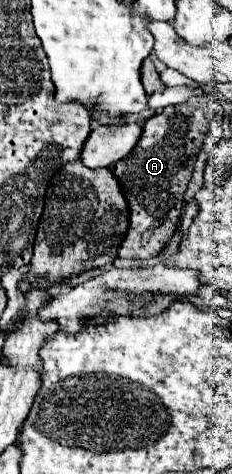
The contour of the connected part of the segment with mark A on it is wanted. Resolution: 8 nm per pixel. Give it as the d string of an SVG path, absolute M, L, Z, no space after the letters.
M192 96L190 100L174 106L166 106L156 116L148 118L142 126L142 136L134 150L112 164L110 170L122 184L122 194L126 196L130 208L130 228L120 244L120 258L150 258L156 256L164 242L172 238L176 230L184 190L190 182L194 160L202 148L206 134L210 130L210 98Z

